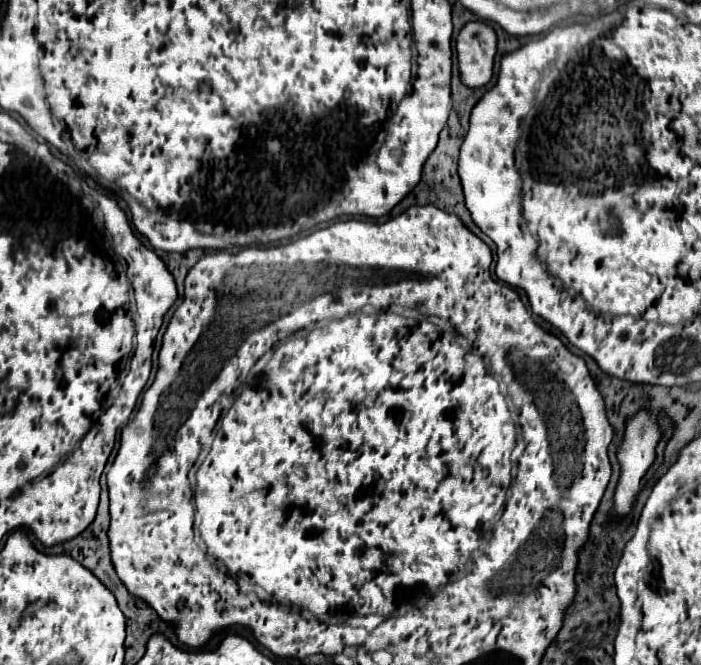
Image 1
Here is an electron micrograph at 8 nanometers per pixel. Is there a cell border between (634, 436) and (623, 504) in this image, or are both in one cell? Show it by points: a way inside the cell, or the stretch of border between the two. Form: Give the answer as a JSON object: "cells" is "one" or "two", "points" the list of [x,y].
{"cells":"one","points":[[632,470]]}

